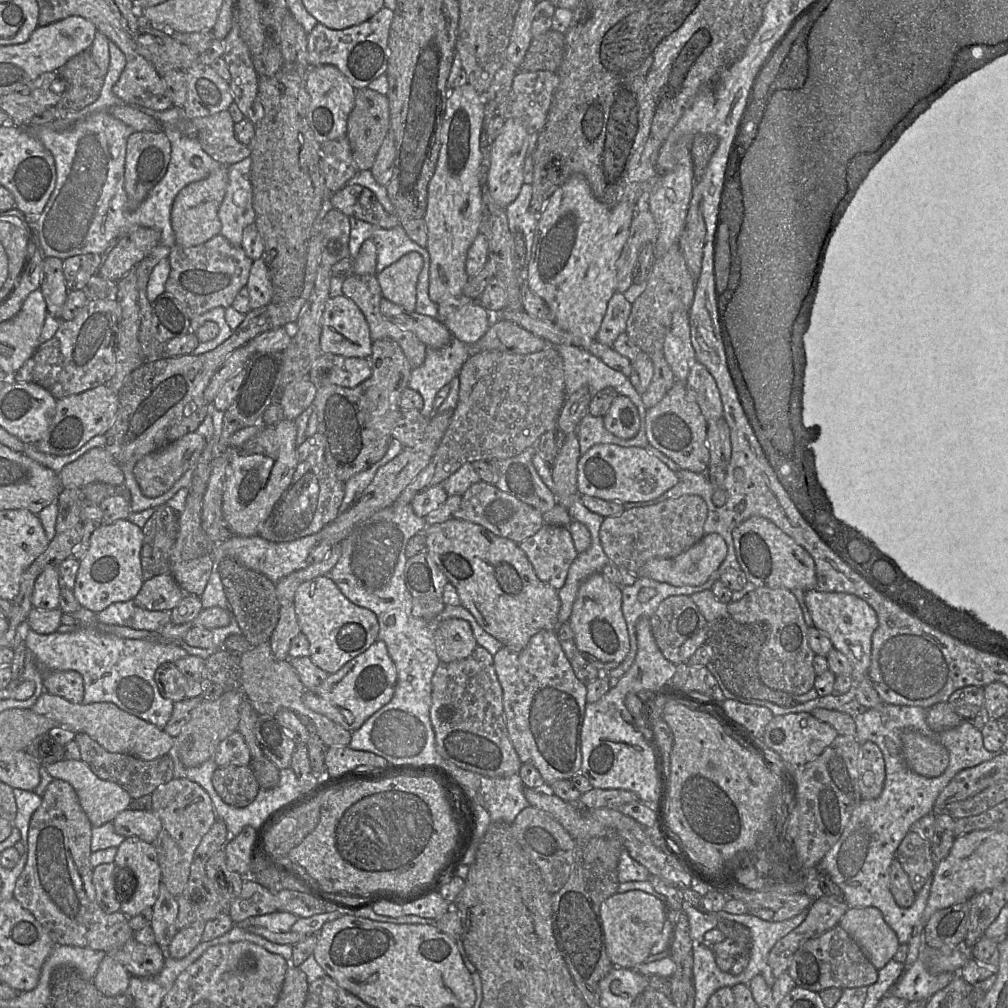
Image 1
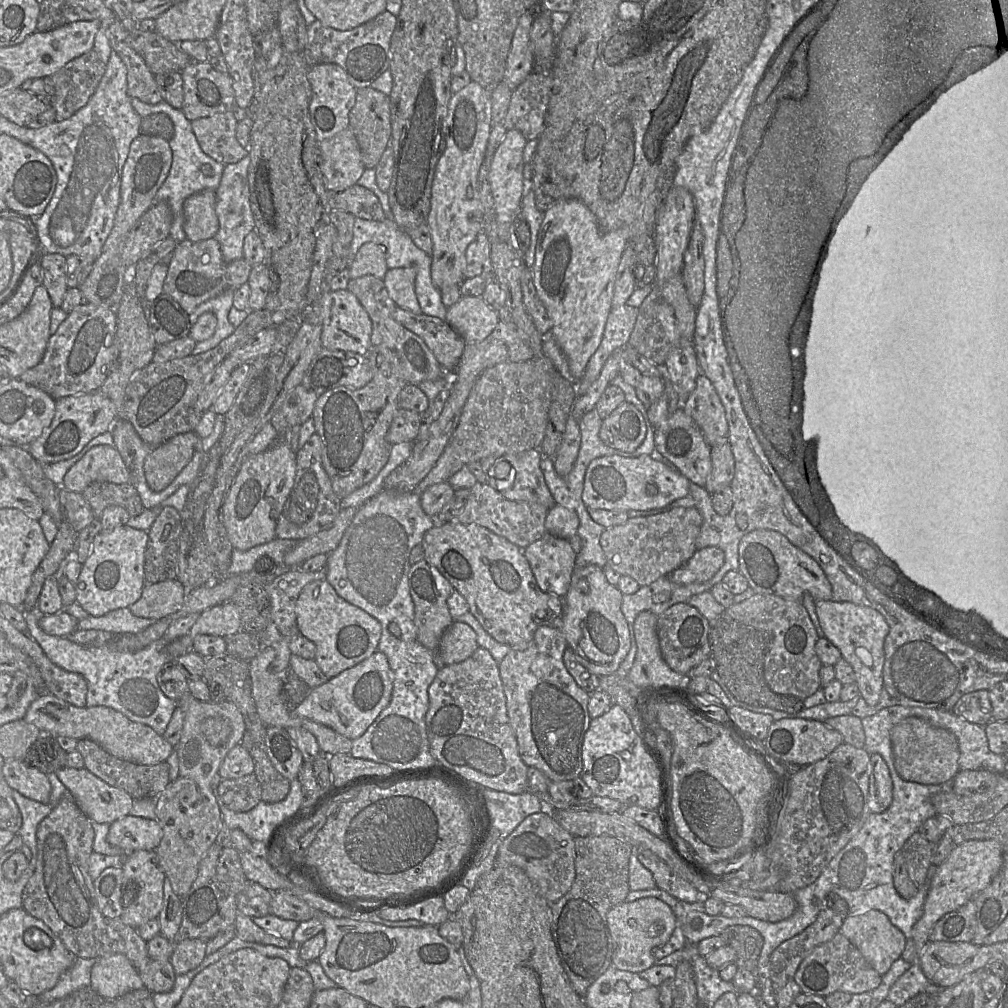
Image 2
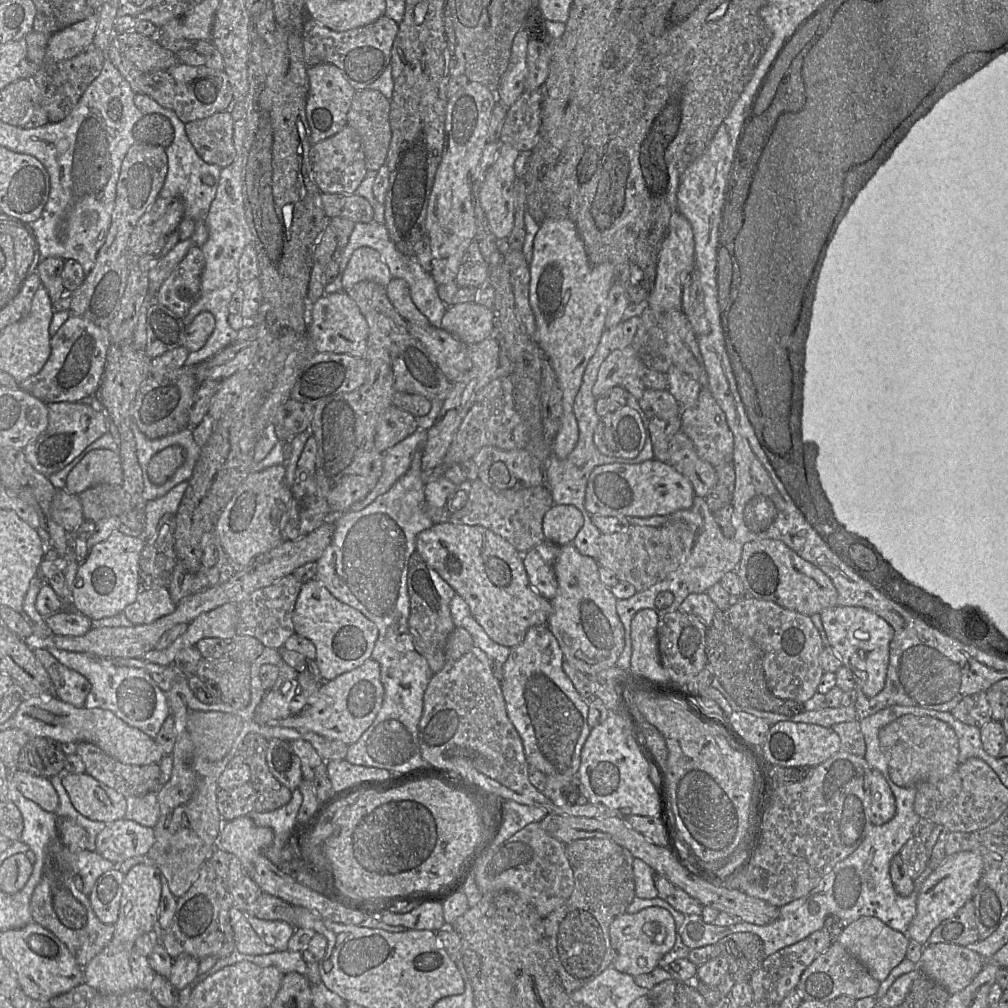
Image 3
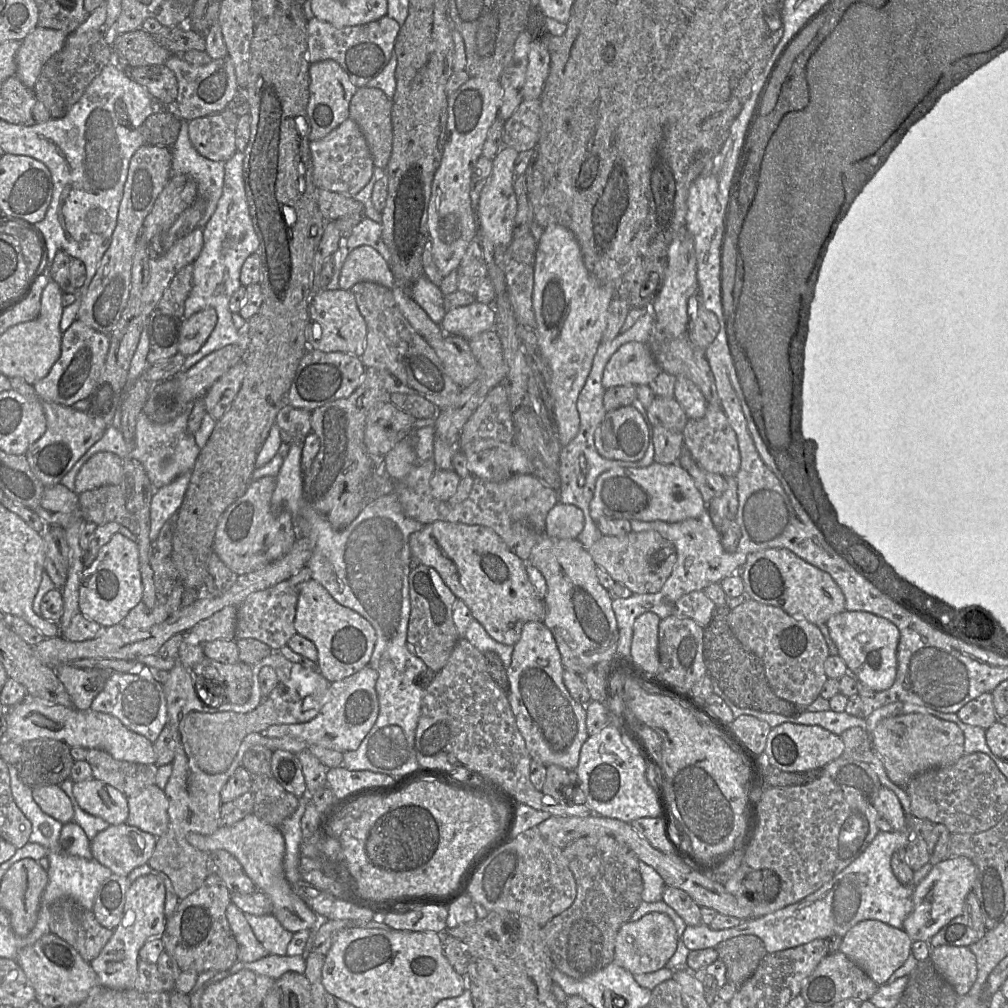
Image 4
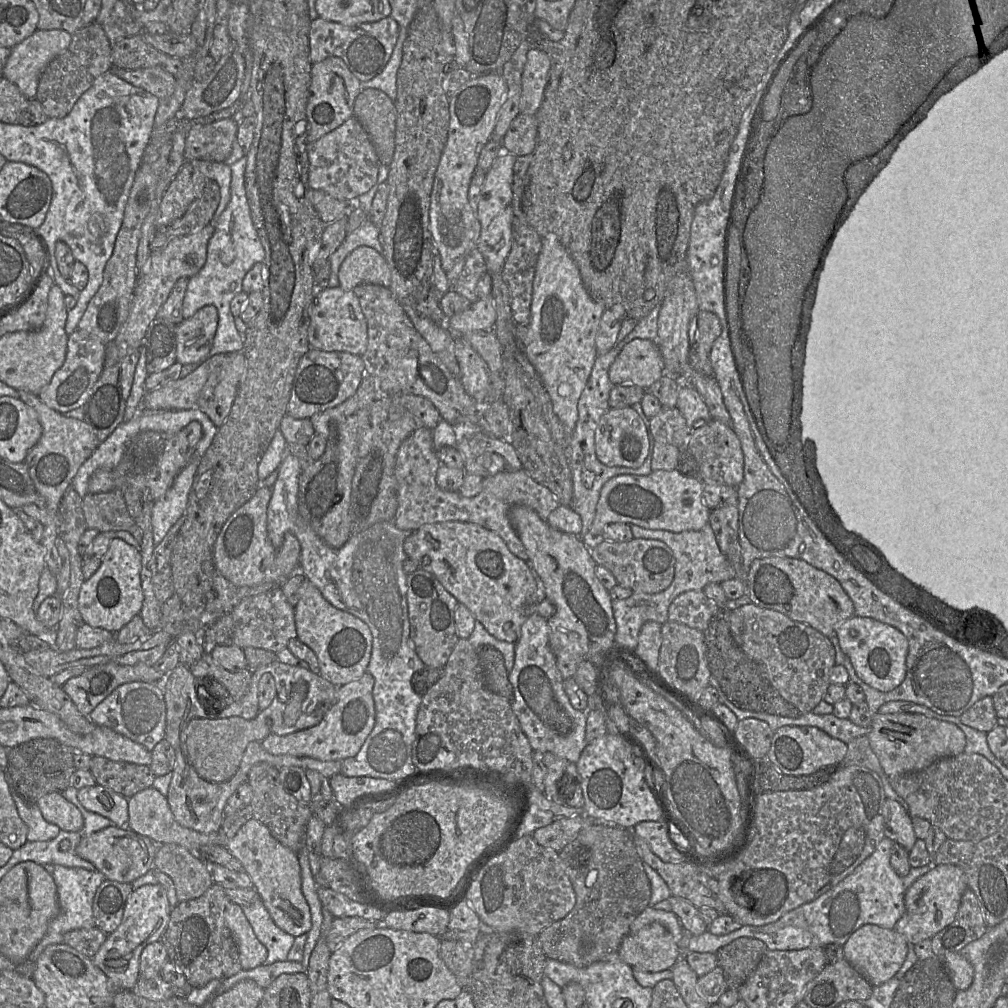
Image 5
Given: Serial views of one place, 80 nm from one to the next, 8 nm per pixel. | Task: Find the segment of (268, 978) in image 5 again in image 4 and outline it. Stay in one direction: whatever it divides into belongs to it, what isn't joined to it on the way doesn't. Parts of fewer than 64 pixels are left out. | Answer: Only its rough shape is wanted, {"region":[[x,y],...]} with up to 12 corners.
{"region":[[267,955],[236,962],[229,976],[242,969],[277,980],[286,972],[304,974],[302,955]]}

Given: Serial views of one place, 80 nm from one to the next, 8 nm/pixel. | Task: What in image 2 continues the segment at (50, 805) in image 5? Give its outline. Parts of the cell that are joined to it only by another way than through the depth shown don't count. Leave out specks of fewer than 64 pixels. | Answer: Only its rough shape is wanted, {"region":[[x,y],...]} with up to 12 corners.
{"region":[[23,760],[4,761],[11,789],[48,804],[47,776]]}

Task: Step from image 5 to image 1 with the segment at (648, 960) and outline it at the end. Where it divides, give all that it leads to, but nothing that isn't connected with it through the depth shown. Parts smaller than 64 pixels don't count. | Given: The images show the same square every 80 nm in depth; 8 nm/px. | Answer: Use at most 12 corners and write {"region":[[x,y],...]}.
{"region":[[642,890],[600,906],[613,967],[650,955],[666,905]]}

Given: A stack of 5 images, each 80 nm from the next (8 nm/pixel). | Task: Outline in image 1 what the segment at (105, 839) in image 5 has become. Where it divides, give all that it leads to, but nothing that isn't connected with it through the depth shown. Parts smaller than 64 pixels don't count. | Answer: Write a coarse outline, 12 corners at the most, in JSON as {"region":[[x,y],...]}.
{"region":[[128,808],[112,822],[124,838],[154,844],[162,828],[152,809]]}

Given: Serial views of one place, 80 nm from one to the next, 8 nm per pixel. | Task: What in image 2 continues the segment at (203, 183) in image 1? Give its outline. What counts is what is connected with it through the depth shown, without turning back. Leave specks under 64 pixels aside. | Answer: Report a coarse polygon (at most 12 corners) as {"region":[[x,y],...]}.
{"region":[[216,193],[183,204],[183,229],[192,243],[214,238]]}

